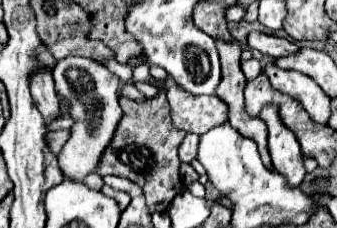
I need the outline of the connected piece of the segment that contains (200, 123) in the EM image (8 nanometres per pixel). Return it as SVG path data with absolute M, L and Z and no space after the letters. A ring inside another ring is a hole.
M149 77L147 83L165 89L167 99L171 103L171 115L173 115L173 125L177 129L183 129L187 133L197 133L203 135L205 131L221 125L227 121L227 107L225 103L215 97L215 95L191 95L185 89L181 89L173 79L153 79Z

